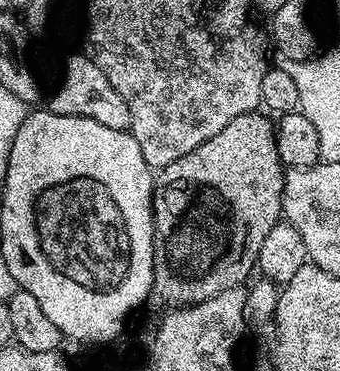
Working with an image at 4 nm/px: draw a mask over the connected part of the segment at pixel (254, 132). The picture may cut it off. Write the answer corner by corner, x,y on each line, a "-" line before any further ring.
261,111
239,115
239,119
231,119
219,135
211,135
207,143
195,147
191,155
175,159
175,163
156,174
153,187
152,304
164,307
197,305
211,299
211,295
219,295
219,291
244,286
250,280
249,272
254,272
263,239
267,239
271,227
283,217
281,196
286,170
279,159
274,122
268,119

